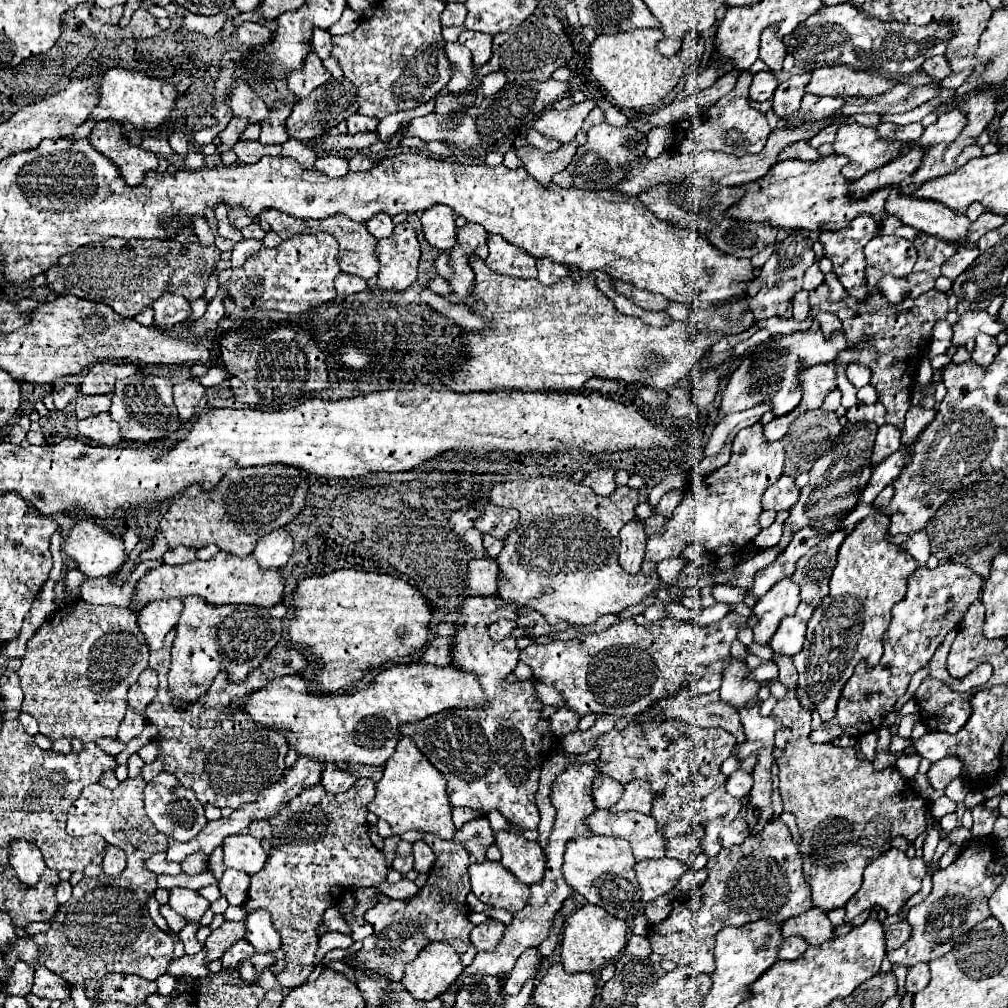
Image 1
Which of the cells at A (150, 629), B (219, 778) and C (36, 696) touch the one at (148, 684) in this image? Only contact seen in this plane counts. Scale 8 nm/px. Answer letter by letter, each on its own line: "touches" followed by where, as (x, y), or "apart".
A: apart
B: touches (156, 689)
C: touches (132, 685)

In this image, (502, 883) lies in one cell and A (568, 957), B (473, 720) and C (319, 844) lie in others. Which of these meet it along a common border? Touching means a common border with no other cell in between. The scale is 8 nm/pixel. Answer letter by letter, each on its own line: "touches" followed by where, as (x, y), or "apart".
A: apart
B: apart
C: apart

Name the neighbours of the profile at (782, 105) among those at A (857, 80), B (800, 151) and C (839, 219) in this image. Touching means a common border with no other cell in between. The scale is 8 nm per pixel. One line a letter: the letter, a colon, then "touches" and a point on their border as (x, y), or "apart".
A: touches (809, 82)
B: apart
C: apart

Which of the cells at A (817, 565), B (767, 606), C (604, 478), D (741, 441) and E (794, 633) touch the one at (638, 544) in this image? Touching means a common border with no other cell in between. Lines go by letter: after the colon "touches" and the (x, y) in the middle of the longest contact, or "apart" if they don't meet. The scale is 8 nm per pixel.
A: apart
B: apart
C: apart
D: touches (645, 547)
E: apart

